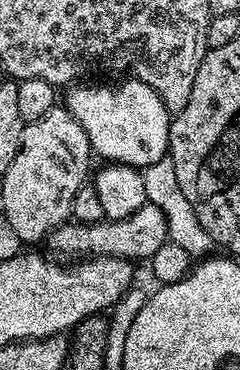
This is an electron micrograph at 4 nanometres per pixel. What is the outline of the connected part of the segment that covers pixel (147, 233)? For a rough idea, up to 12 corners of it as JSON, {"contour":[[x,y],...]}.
{"contour":[[144,203],[125,219],[69,221],[55,254],[151,260],[169,242],[163,210]]}

